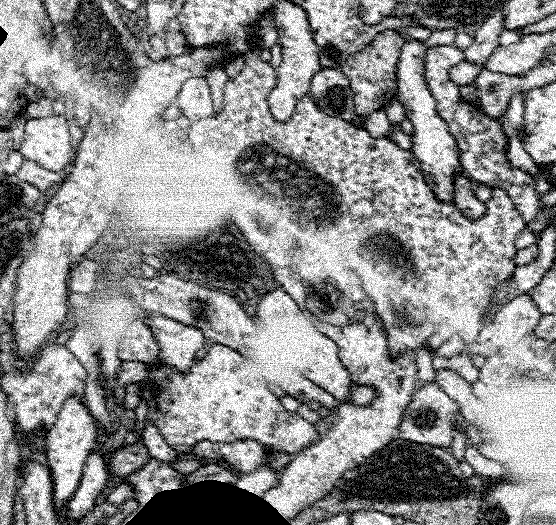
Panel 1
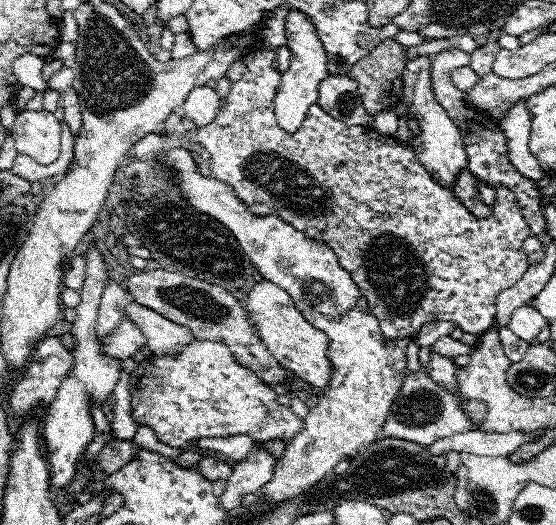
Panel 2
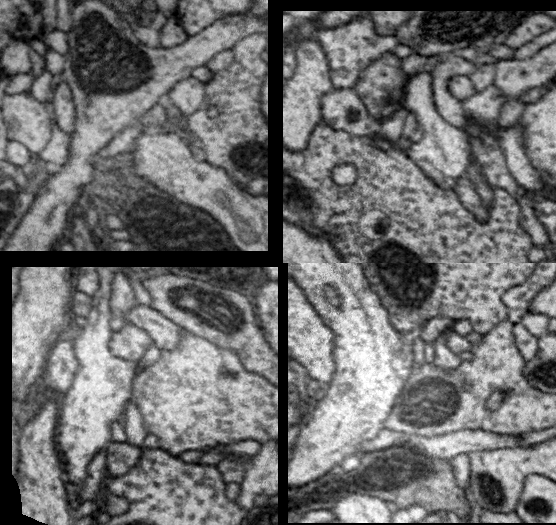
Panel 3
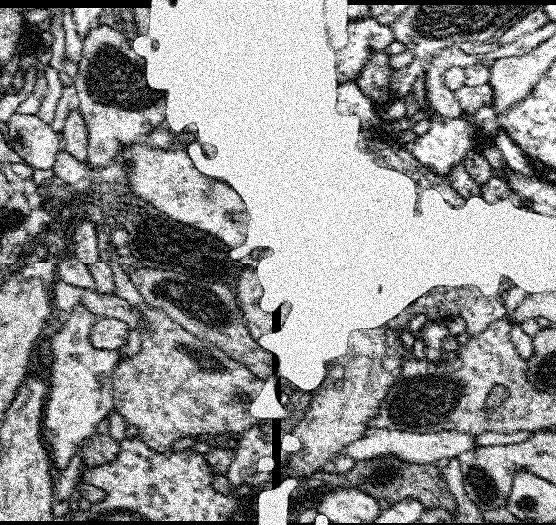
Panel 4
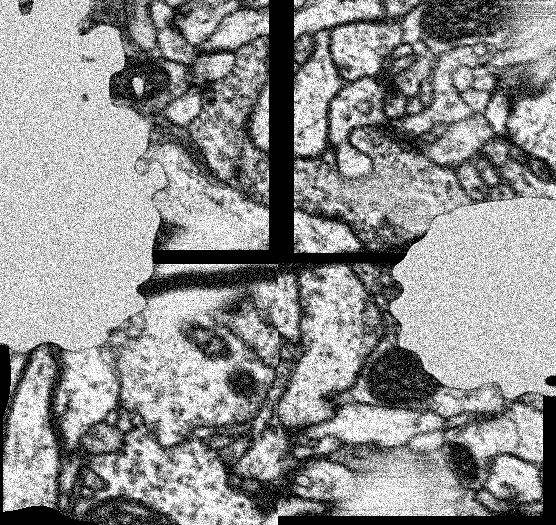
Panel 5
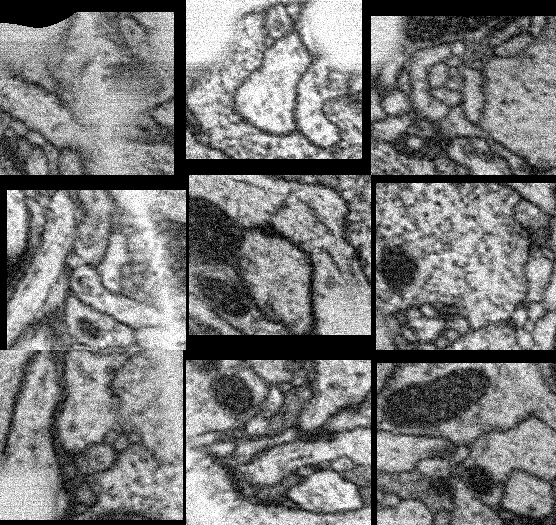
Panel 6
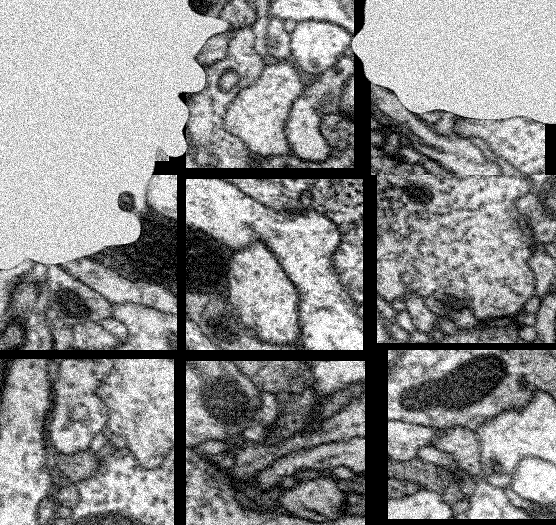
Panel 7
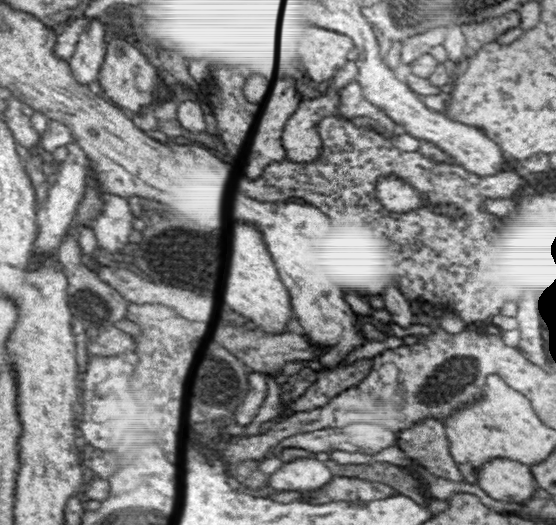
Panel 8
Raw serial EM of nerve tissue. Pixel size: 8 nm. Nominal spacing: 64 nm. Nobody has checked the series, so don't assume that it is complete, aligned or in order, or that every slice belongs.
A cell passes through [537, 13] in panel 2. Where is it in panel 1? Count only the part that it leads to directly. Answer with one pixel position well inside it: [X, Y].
[525, 9]

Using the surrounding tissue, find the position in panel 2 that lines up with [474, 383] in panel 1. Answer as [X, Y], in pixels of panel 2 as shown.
[466, 379]

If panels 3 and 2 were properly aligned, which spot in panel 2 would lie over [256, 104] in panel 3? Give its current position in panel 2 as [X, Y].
[266, 116]

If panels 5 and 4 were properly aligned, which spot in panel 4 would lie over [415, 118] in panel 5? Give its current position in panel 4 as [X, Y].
[402, 118]

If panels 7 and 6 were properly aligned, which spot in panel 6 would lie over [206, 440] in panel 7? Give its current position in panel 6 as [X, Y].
[208, 429]

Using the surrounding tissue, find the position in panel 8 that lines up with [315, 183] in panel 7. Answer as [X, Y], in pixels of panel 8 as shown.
[302, 175]

